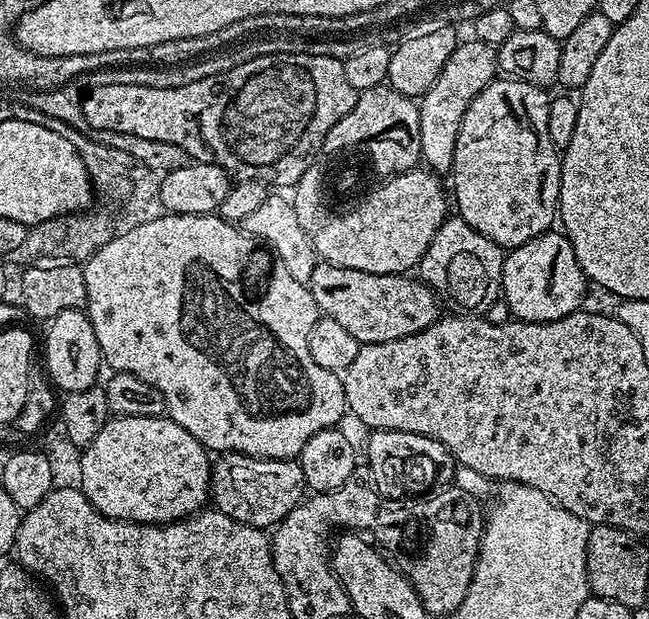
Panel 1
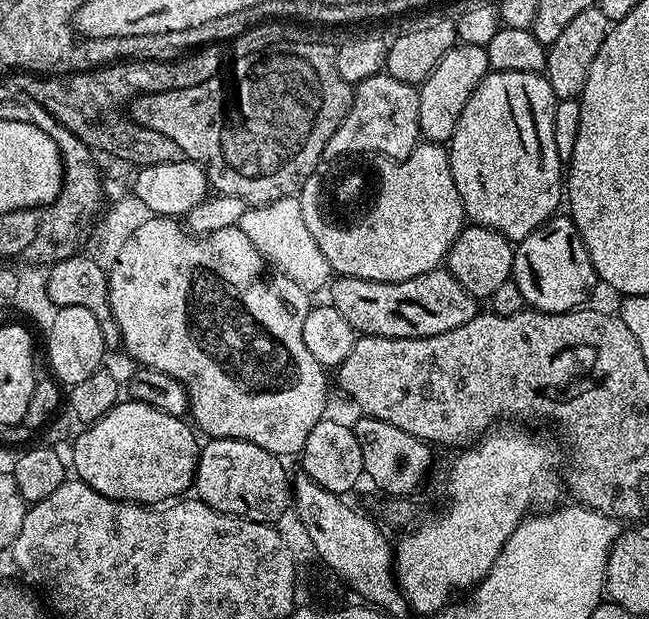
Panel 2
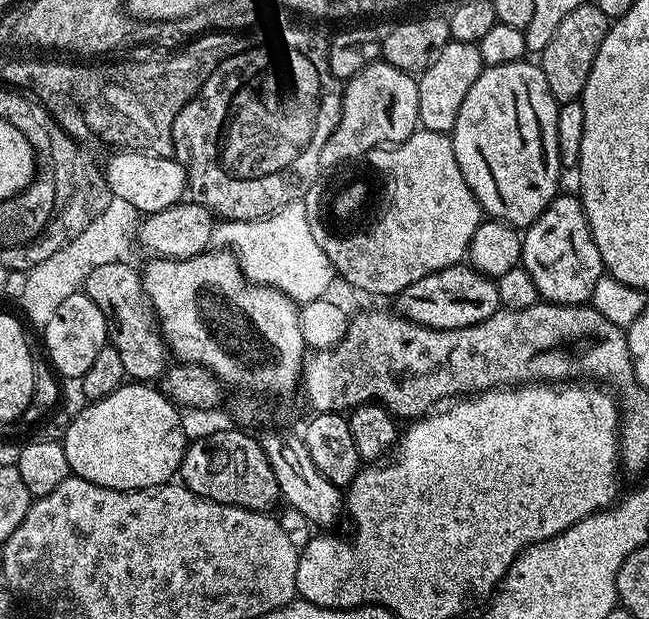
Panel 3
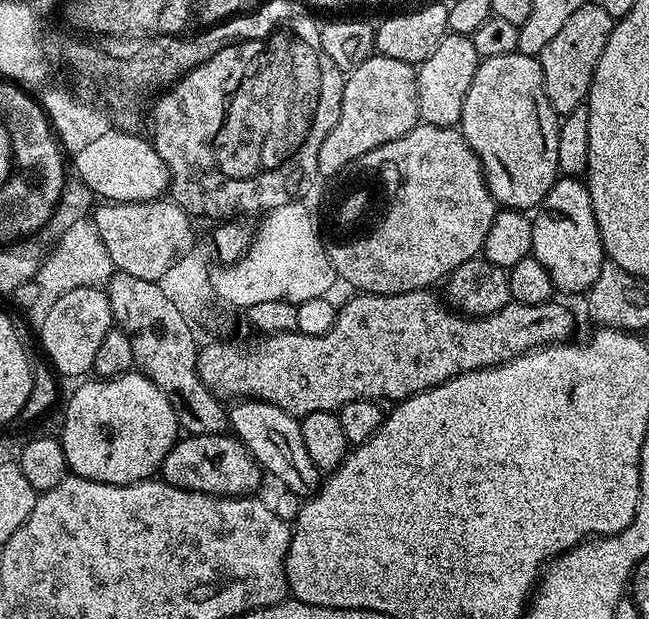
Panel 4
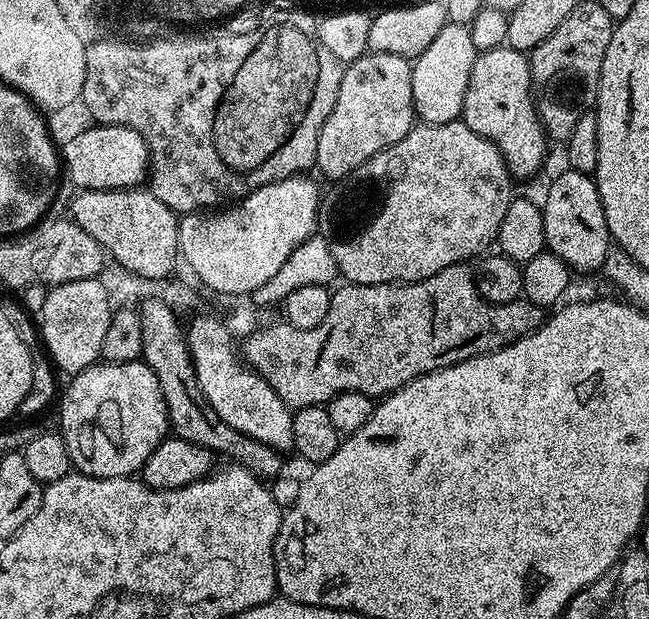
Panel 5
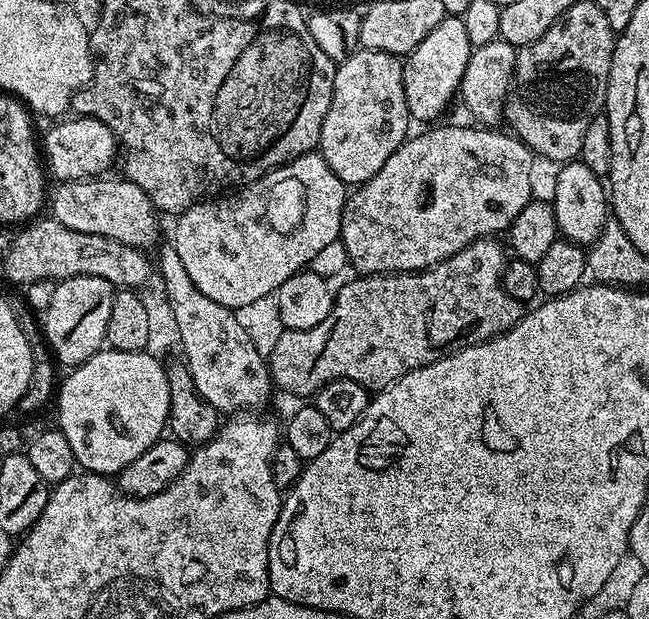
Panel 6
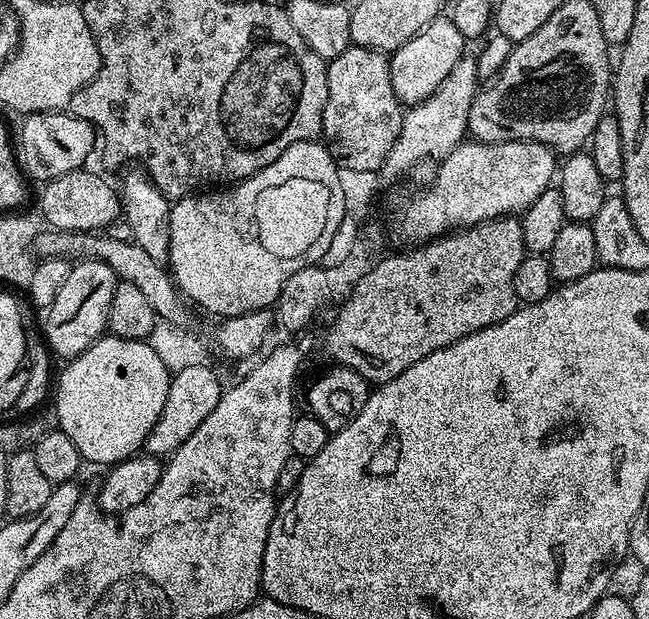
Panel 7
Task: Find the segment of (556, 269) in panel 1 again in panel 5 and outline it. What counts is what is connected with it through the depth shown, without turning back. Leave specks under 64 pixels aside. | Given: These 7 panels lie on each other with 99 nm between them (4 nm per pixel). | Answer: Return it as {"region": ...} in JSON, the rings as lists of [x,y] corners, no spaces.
{"region":[[[564,170],[561,176],[553,178],[548,193],[542,199],[542,207],[547,251],[558,254],[558,258],[577,273],[599,273],[610,251],[610,237],[595,179],[586,172]]]}

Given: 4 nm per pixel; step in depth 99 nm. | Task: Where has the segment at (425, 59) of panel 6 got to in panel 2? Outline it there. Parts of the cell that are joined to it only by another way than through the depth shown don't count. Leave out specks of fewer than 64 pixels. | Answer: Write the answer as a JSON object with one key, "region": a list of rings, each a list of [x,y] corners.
{"region":[[[458,42],[453,48],[446,50],[446,54],[442,54],[442,62],[434,66],[434,70],[418,88],[420,93],[418,122],[420,135],[425,141],[434,144],[451,141],[458,118],[462,110],[466,110],[466,102],[470,102],[470,94],[474,94],[474,90],[484,81],[489,71],[488,49],[482,46]]]}

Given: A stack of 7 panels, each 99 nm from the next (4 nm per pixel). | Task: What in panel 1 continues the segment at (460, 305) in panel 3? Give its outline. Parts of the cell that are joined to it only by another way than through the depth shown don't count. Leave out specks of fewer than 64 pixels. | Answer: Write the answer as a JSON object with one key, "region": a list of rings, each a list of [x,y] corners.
{"region":[[[320,262],[317,263],[307,286],[312,291],[317,309],[323,315],[334,318],[334,322],[339,322],[349,334],[354,334],[354,338],[358,338],[358,342],[363,346],[378,342],[390,342],[394,338],[413,336],[426,330],[435,320],[441,319],[441,301],[436,293],[423,280],[419,278],[411,280],[412,278],[408,274],[398,276],[394,274],[366,274],[366,270],[346,270],[342,266]]]}

